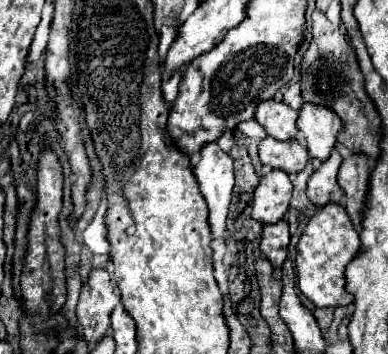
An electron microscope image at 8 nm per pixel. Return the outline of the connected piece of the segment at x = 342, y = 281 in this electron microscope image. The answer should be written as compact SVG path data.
M326 204L320 208L304 228L300 242L296 246L296 274L300 292L318 308L338 308L354 302L354 296L346 292L346 266L360 254L360 238L356 228L352 226L346 208L340 204Z

